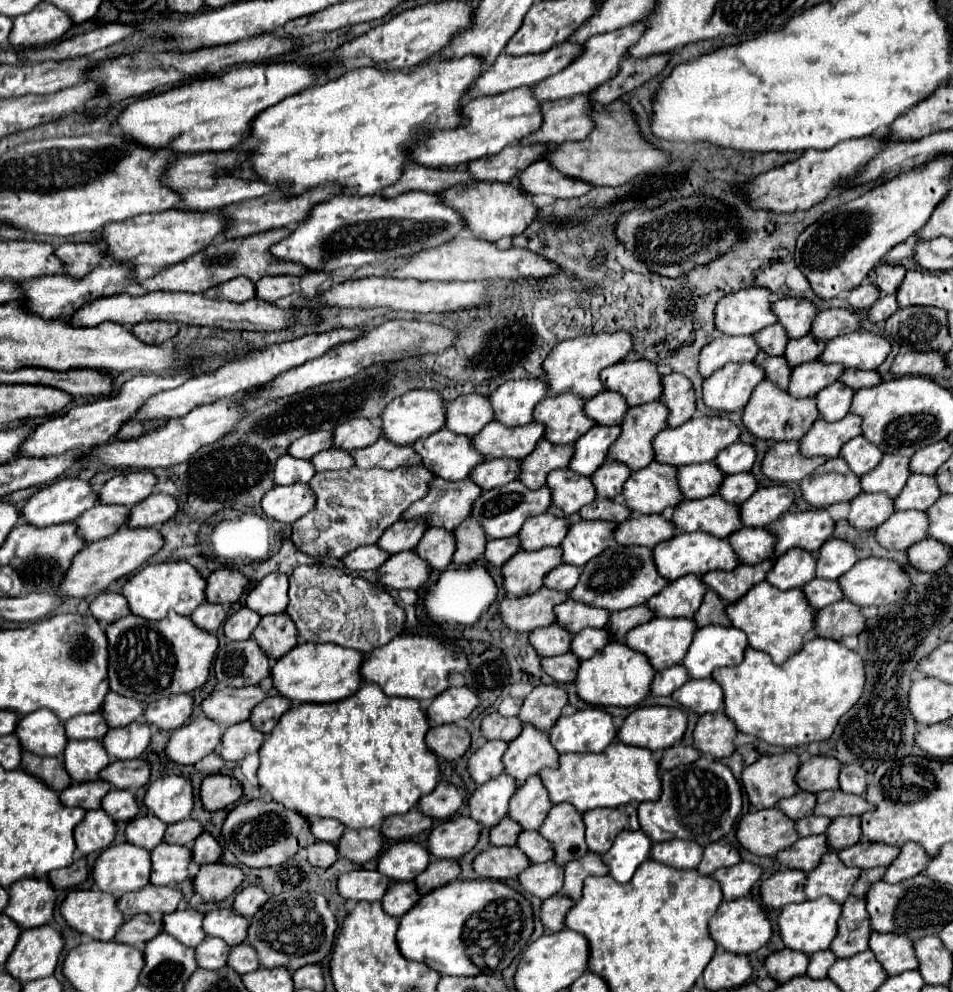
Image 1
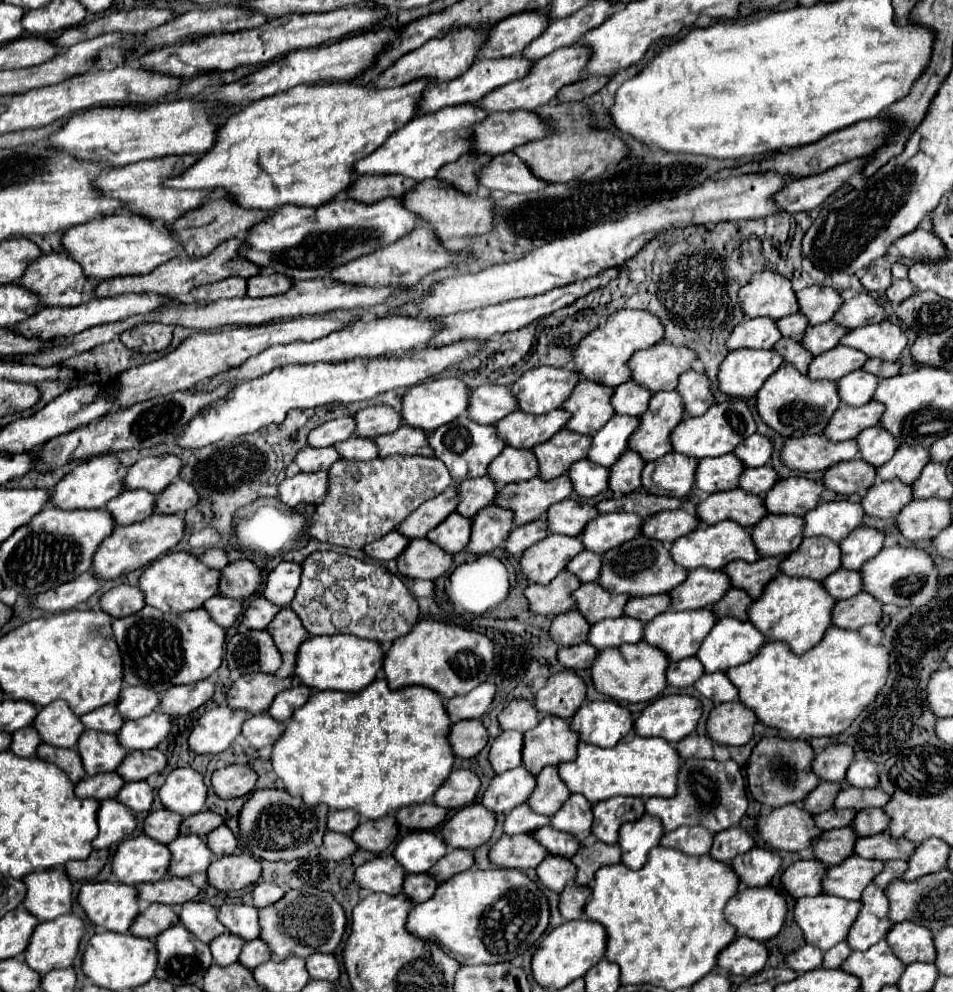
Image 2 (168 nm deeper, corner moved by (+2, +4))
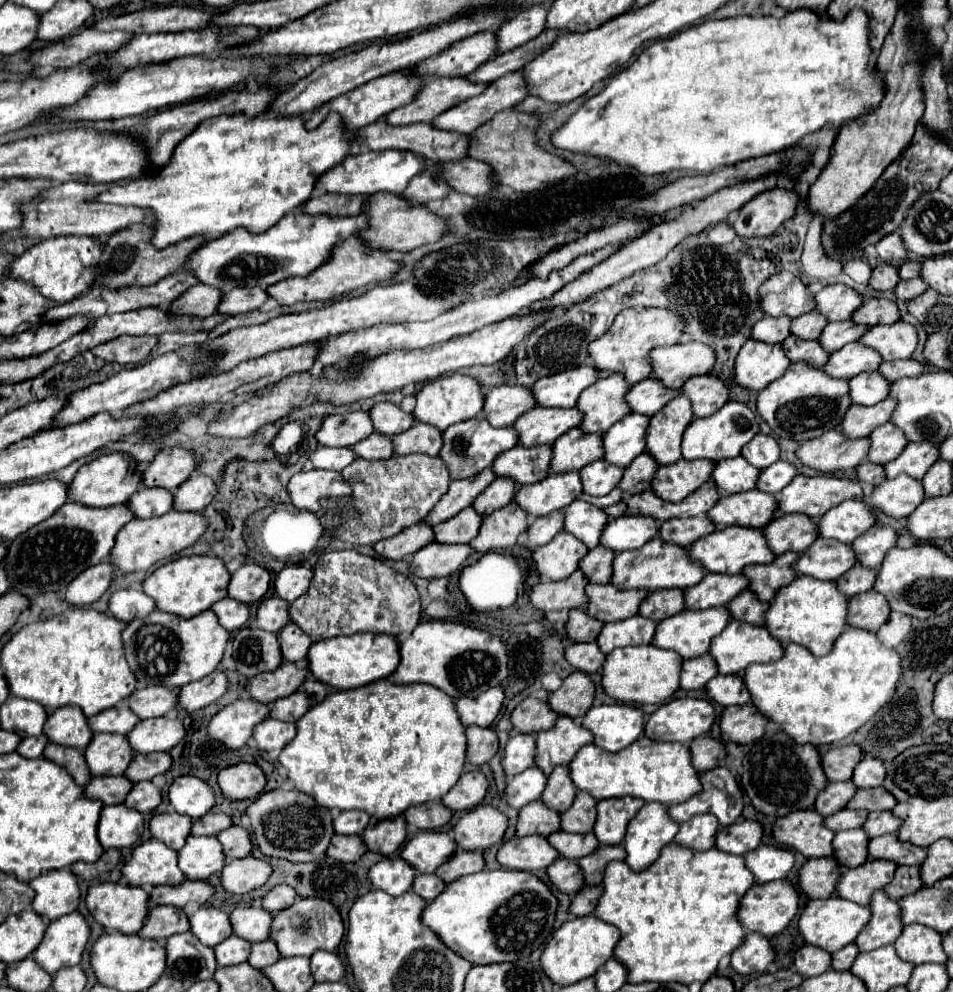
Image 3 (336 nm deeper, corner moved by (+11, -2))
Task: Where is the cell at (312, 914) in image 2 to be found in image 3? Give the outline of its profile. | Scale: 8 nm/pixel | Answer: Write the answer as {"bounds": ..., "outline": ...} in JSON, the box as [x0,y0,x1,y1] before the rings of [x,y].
{"bounds":[272,898,344,956],"outline":[[[298,898],[290,908],[278,912],[274,916],[272,940],[278,944],[280,952],[288,952],[282,956],[292,956],[294,950],[336,950],[344,936],[344,924],[340,912],[334,904],[322,898]]]}

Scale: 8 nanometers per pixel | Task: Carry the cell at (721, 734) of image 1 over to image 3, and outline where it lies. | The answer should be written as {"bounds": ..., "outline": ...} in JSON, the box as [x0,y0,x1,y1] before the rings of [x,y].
{"bounds":[720,704,768,744],"outline":[[[752,704],[728,706],[722,714],[720,730],[722,734],[728,734],[732,742],[748,744],[764,736],[766,724],[768,724],[768,718],[762,716],[762,712]]]}

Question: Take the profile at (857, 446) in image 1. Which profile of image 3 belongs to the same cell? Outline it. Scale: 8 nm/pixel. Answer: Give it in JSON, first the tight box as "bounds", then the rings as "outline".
{"bounds":[868,422,908,464],"outline":[[[892,422],[878,426],[870,434],[870,440],[872,440],[872,446],[870,446],[868,460],[876,462],[876,464],[886,464],[886,462],[898,458],[902,454],[902,450],[908,446],[908,438]]]}

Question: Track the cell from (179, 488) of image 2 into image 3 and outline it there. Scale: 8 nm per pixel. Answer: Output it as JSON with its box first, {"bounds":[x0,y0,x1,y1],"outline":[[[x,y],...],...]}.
{"bounds":[174,474,218,512],"outline":[[[192,474],[174,494],[174,508],[184,512],[202,512],[216,496],[218,486],[204,474]]]}

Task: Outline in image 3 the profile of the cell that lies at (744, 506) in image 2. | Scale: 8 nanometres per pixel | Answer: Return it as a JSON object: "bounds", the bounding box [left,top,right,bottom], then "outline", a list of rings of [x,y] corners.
{"bounds":[708,490,778,528],"outline":[[[762,490],[738,492],[734,496],[720,498],[718,504],[708,512],[708,516],[718,526],[750,526],[750,528],[764,528],[778,510],[778,500],[774,494]]]}

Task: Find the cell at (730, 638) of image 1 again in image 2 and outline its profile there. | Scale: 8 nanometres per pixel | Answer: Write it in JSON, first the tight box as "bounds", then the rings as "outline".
{"bounds":[697,618,765,672],"outline":[[[719,618],[705,636],[697,658],[701,660],[705,672],[723,672],[751,660],[763,642],[765,638],[759,634],[759,630],[755,630],[753,624],[737,618]]]}

